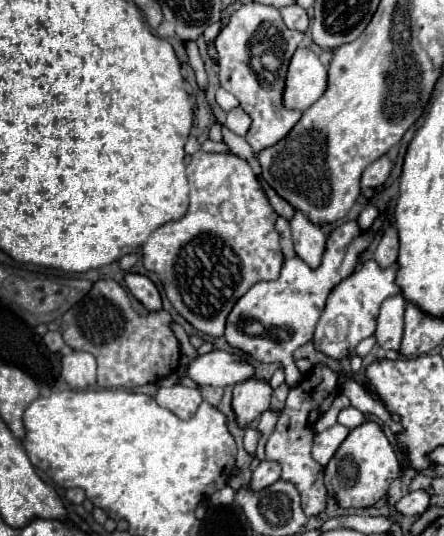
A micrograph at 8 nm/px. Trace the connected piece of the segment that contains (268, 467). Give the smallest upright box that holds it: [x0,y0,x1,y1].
[249,461,281,491]

